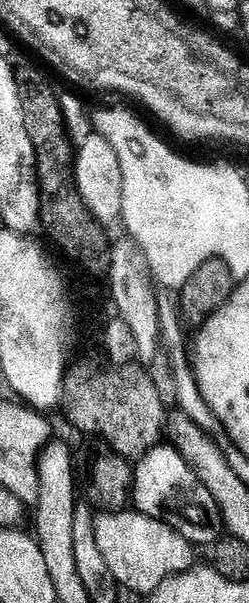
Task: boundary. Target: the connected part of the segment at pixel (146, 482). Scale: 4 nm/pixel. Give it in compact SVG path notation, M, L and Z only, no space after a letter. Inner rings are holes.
M159 444L142 457L133 472L132 505L137 513L152 518L167 519L170 526L192 542L194 547L208 548L220 542L226 533L225 517L209 489L198 481L197 474L187 460L172 444ZM188 498L193 498L193 507L181 506ZM168 514L173 514L169 516Z

